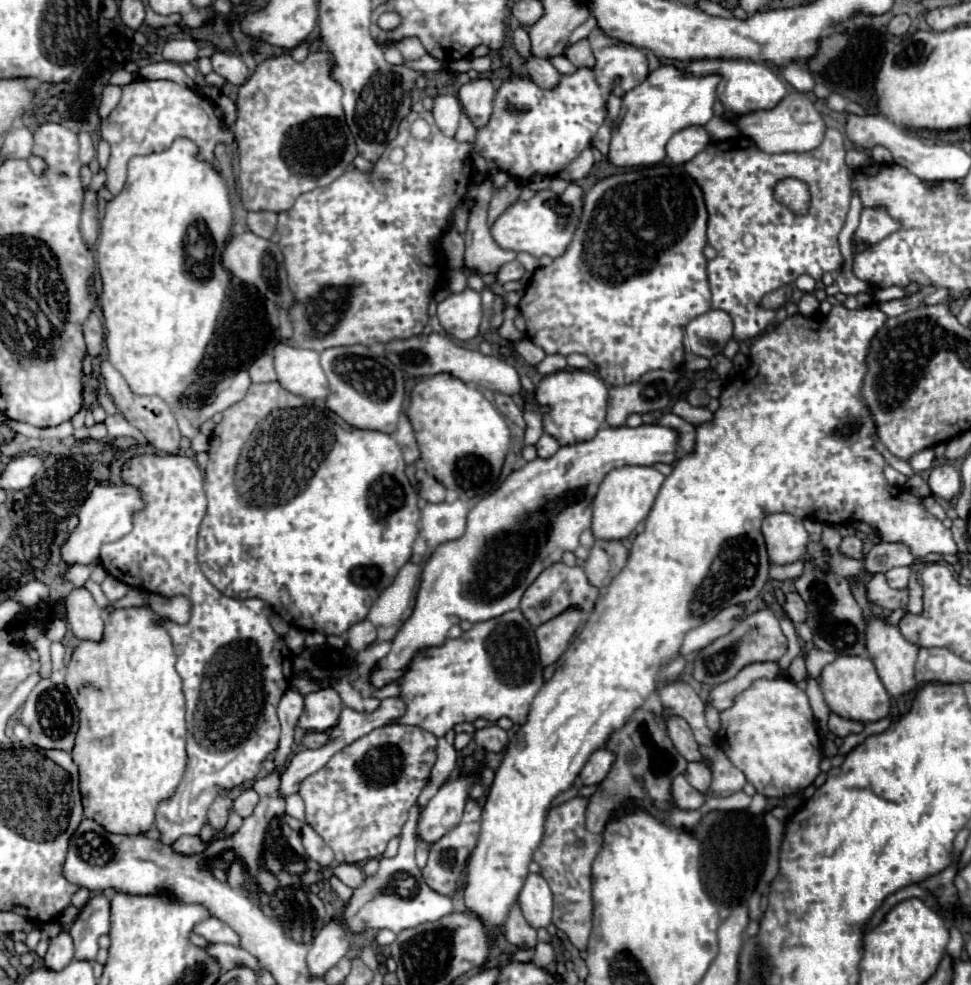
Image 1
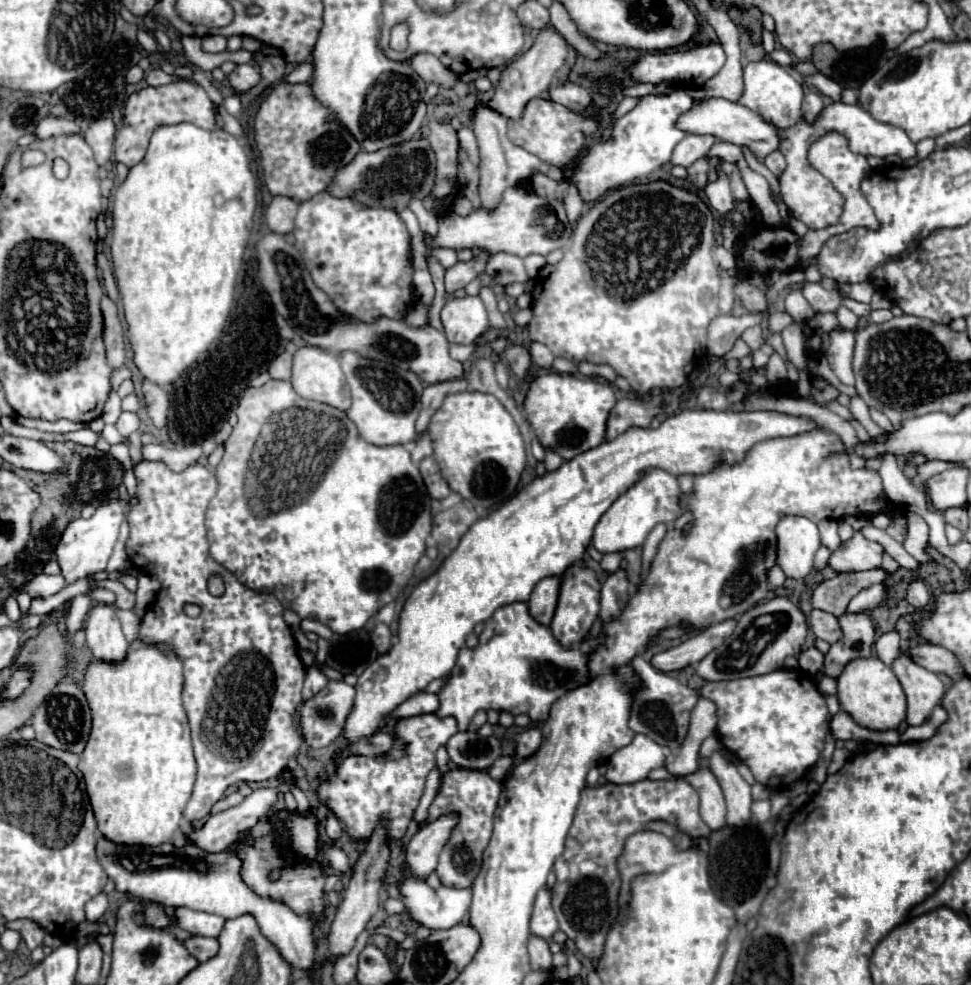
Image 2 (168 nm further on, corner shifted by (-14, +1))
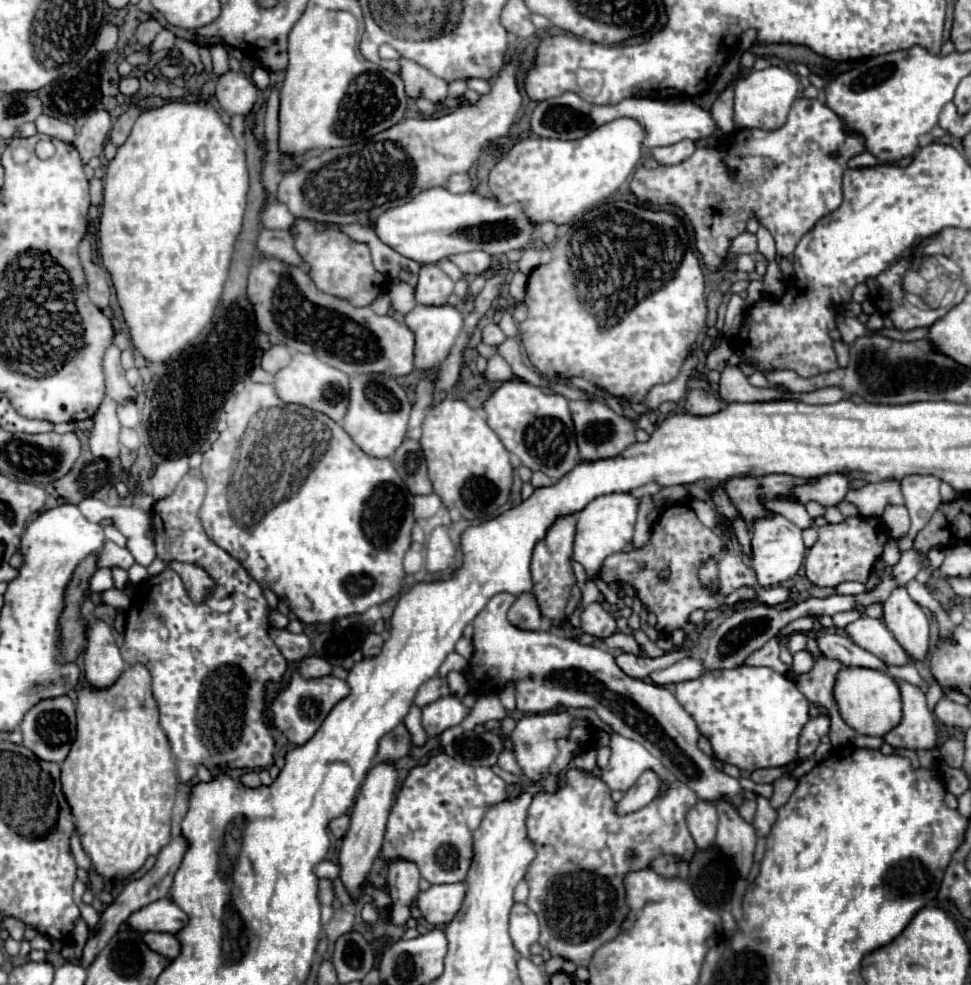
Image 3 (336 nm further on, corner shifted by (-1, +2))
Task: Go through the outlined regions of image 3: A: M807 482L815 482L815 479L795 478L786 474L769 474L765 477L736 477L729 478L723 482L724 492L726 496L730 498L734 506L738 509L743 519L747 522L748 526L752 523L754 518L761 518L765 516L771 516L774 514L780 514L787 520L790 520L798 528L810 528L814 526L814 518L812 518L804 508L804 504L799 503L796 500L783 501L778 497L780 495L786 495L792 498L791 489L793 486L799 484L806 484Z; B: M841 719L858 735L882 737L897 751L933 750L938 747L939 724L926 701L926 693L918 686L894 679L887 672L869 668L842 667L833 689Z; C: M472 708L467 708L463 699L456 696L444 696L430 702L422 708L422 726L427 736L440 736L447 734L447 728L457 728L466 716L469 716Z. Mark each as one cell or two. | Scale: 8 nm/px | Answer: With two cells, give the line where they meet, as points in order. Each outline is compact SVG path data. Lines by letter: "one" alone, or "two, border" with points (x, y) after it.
A: two, border (778, 498), (764, 496), (760, 500), (766, 509), (774, 513)
B: two, border (896, 679), (901, 698), (901, 718), (897, 725), (882, 737)
C: one

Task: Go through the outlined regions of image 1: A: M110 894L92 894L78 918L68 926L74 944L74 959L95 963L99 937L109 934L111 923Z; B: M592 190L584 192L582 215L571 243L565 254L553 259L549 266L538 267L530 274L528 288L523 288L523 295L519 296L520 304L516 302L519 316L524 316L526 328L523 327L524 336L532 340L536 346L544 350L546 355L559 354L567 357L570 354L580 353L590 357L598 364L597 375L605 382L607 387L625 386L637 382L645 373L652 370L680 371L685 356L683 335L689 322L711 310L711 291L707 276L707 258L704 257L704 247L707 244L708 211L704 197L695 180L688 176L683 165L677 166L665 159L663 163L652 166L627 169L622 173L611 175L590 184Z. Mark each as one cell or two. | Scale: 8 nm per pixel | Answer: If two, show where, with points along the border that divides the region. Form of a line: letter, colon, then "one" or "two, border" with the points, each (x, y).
A: one
B: one

